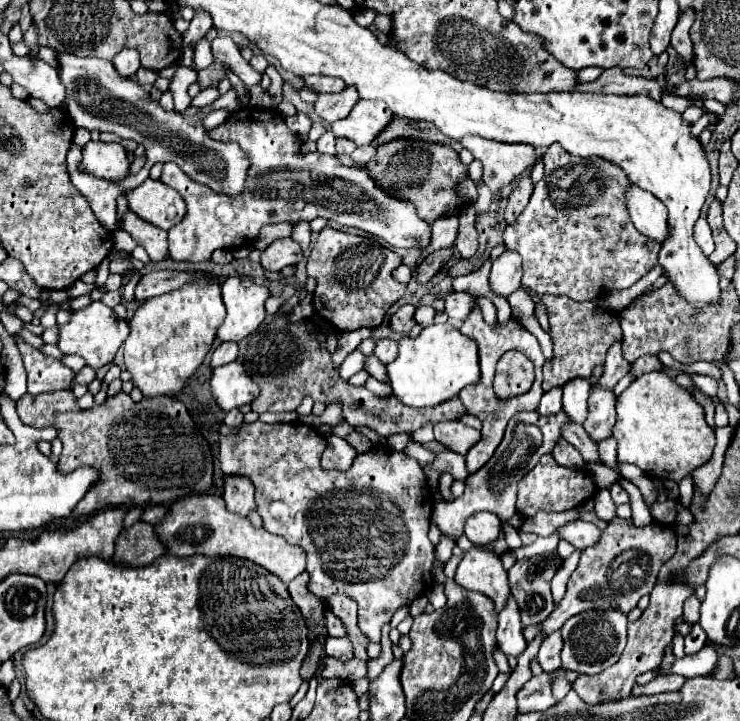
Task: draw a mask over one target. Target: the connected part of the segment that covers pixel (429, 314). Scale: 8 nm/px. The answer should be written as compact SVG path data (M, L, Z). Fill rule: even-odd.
M417 306L417 310L415 310L415 320L423 326L433 324L433 316L435 316L433 306Z

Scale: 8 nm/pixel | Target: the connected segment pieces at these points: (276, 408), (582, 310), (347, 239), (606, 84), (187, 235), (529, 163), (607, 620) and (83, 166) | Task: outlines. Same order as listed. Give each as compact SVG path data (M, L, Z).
M313 320L285 322L287 328L281 330L265 330L261 328L251 340L249 354L243 358L243 366L251 380L259 386L259 396L251 402L251 410L261 412L287 412L295 410L303 398L313 398L323 404L333 400L343 402L343 416L351 426L369 426L381 436L391 436L399 432L415 432L425 422L443 422L457 420L465 414L465 406L461 406L459 398L451 398L449 402L441 402L429 410L413 410L409 406L401 406L397 398L389 396L387 400L375 396L367 388L355 388L349 382L341 380L331 362L331 352L327 350L327 336L321 328L315 326Z
M541 296L549 318L549 336L553 340L553 358L543 366L543 392L565 386L575 378L591 378L597 364L605 362L607 348L621 338L617 314L597 308L593 302L575 302L565 296Z
M325 226L307 258L307 274L317 280L317 288L313 292L315 310L337 330L371 328L381 324L387 308L405 292L405 284L395 282L391 276L393 268L399 264L401 256L379 242Z
M607 68L595 82L579 84L579 92L607 92L607 94L643 94L661 100L663 88L657 80L647 80L641 76L625 76L621 68Z
M243 108L233 112L227 122L209 132L213 140L235 142L249 156L249 176L245 190L229 200L221 192L213 192L209 186L191 180L175 162L163 164L161 182L175 188L187 204L187 214L173 230L167 230L169 256L173 260L201 262L209 260L217 248L243 248L253 244L259 230L275 222L311 222L323 216L341 226L361 228L369 234L383 238L395 248L423 249L429 244L431 226L417 218L413 206L389 198L381 188L373 186L369 174L363 168L343 166L329 154L303 154L297 134L293 134L283 116L273 110Z
M465 136L461 138L461 144L481 160L485 186L489 186L491 192L497 192L503 186L511 184L517 176L537 164L535 148L529 144L493 142L481 136Z
M587 610L585 614L569 618L563 624L561 632L565 640L565 646L561 650L563 668L581 674L597 674L619 660L627 642L627 616L617 610Z
M89 140L83 146L83 160L79 162L79 172L87 172L103 180L113 180L125 178L127 168L129 162L121 144Z

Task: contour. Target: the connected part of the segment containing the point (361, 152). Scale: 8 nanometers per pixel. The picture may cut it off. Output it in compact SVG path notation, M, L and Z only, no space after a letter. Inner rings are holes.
M361 146L361 148L357 148L357 150L351 154L351 160L353 160L353 162L367 164L373 156L375 156L375 146Z

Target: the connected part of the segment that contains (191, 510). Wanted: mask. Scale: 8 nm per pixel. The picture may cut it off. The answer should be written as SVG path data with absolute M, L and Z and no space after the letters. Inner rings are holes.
M195 494L173 502L165 520L157 524L157 530L161 530L161 538L169 542L169 554L173 556L237 556L277 574L285 584L305 570L305 554L301 546L293 546L265 528L253 528L245 516L229 512L225 500L217 494Z

